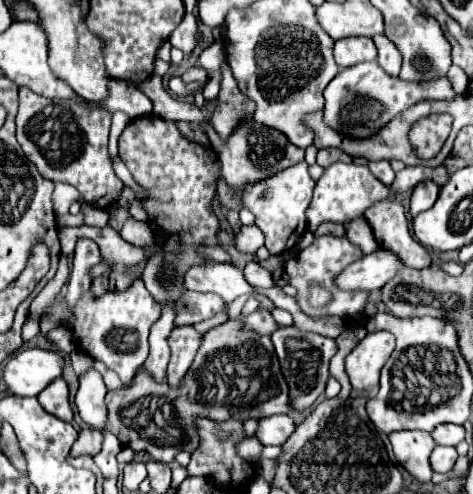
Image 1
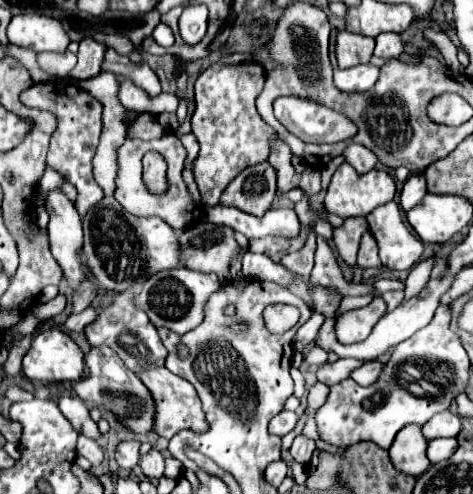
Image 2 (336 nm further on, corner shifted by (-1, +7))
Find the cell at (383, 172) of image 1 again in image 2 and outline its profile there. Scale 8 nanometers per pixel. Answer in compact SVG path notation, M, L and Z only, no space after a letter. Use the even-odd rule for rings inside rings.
M351 144L345 152L343 152L343 156L345 156L345 160L359 172L359 174L367 174L367 172L371 172L371 170L375 170L375 166L377 166L377 156L371 152L371 150L367 150L367 148L363 148L363 146L359 146L359 144Z

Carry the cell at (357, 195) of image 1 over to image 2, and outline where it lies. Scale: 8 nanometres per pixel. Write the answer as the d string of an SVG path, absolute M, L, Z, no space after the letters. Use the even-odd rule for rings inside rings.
M341 164L337 172L333 174L327 194L325 194L325 208L331 214L337 214L341 218L351 216L367 216L371 210L375 210L381 204L391 202L395 196L395 182L393 178L383 170L371 170L367 174L357 174L351 164Z

